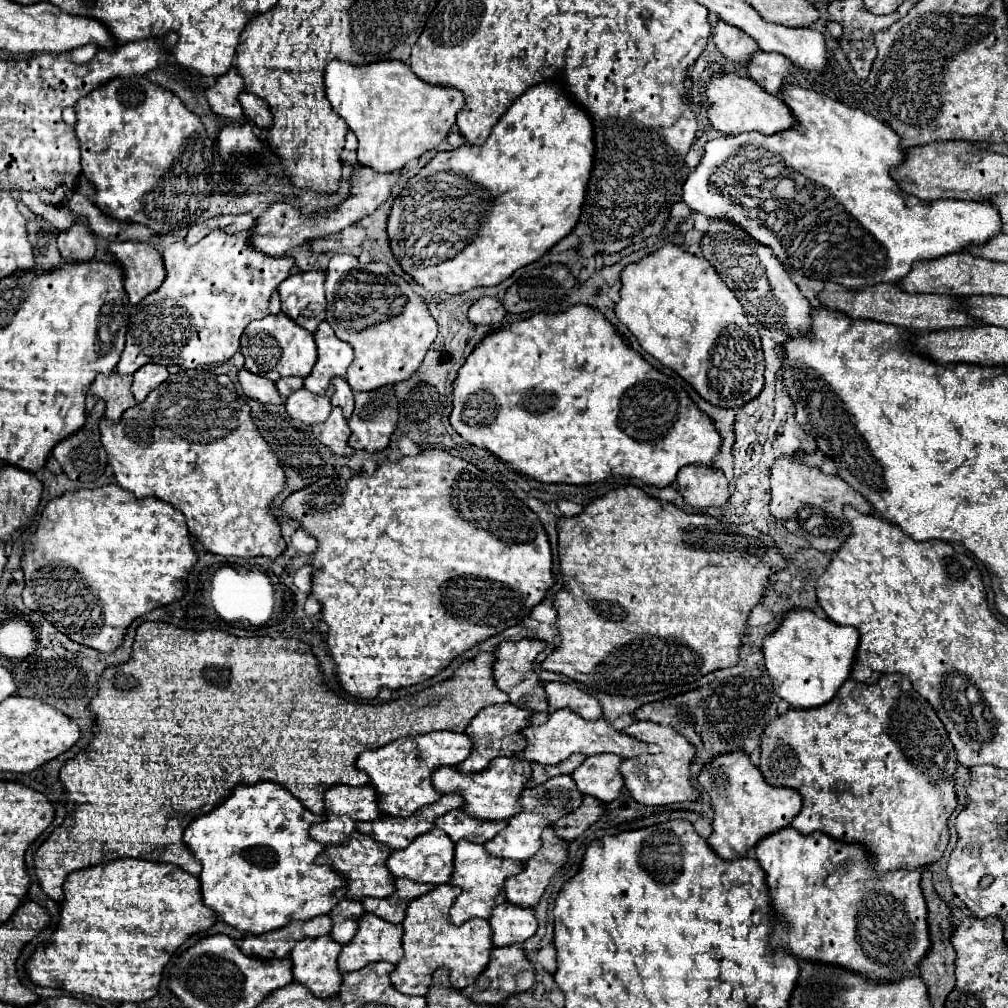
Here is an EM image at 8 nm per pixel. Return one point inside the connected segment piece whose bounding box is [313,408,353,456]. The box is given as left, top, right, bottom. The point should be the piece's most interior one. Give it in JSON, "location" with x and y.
{"location":[334,433]}

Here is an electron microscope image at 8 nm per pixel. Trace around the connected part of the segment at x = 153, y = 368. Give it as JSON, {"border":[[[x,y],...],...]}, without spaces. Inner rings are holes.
{"border":[[[145,364],[133,374],[133,396],[137,402],[143,402],[151,390],[155,390],[169,376],[167,368],[161,364]]]}

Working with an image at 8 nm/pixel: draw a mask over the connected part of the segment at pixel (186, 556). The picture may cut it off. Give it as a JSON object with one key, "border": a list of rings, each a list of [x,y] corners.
{"border":[[[109,484],[103,488],[95,488],[95,490],[77,490],[77,492],[65,492],[63,496],[51,500],[45,510],[43,516],[39,520],[37,532],[31,536],[31,540],[25,544],[25,552],[23,552],[23,560],[21,560],[21,568],[25,572],[25,590],[23,590],[23,602],[27,608],[41,612],[47,622],[55,624],[55,628],[59,628],[59,632],[63,632],[67,638],[75,640],[77,644],[89,646],[93,650],[99,652],[115,652],[121,644],[123,638],[127,634],[127,628],[131,626],[131,622],[159,606],[167,606],[171,602],[177,602],[183,598],[185,594],[185,580],[193,568],[193,564],[197,562],[197,554],[191,546],[191,538],[189,538],[189,530],[185,524],[185,516],[177,512],[177,508],[173,508],[167,502],[161,502],[159,498],[145,498],[139,500],[135,498],[129,490],[123,490],[121,486]]]}

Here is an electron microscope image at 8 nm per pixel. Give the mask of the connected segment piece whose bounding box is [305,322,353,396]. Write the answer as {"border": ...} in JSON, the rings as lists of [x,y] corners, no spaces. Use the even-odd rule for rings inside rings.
{"border":[[[327,322],[319,324],[313,338],[317,344],[319,358],[313,366],[313,372],[305,378],[305,388],[313,394],[333,396],[335,388],[331,380],[335,376],[345,376],[353,360],[353,348],[347,342],[339,340]]]}

